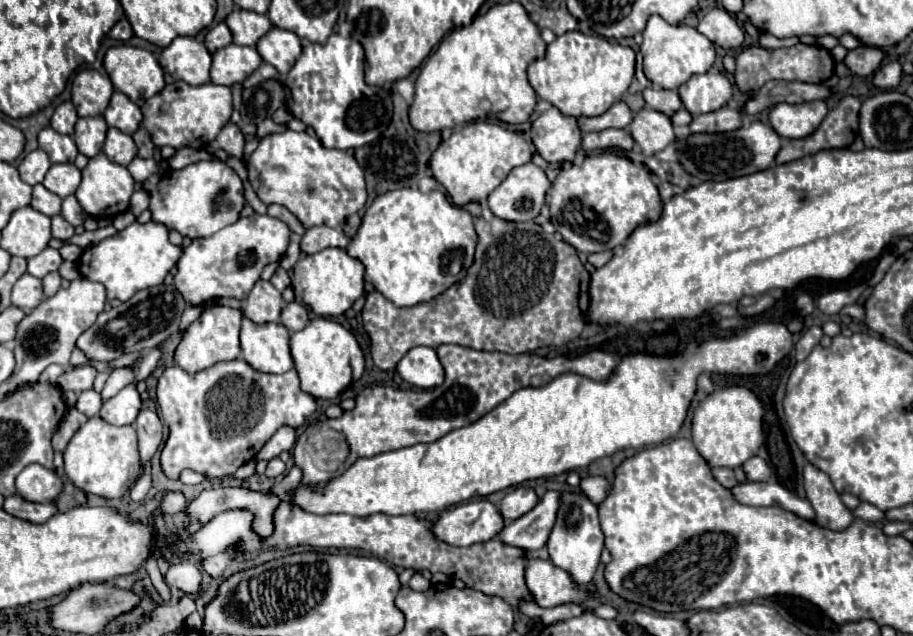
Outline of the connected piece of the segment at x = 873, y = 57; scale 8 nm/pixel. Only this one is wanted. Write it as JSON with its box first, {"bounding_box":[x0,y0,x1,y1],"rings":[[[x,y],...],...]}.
{"bounding_box":[843,45,879,75],"rings":[[[859,45],[857,49],[849,51],[843,63],[855,73],[855,75],[871,75],[879,67],[879,51],[877,49],[867,49]]]}

